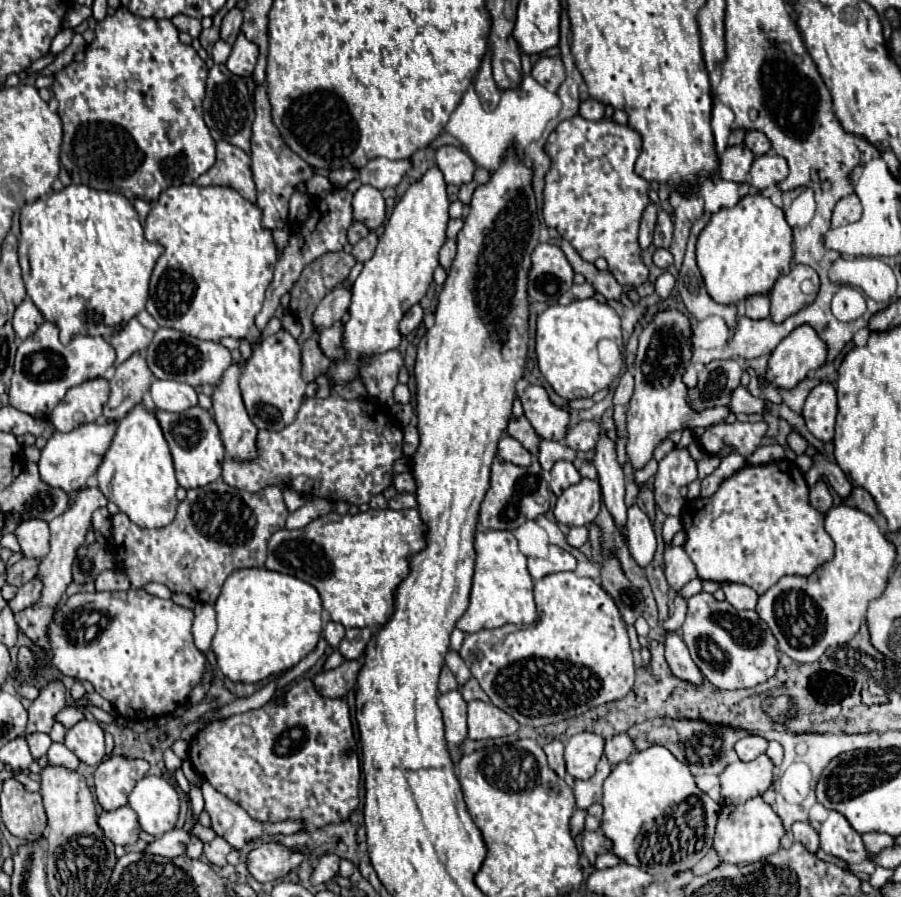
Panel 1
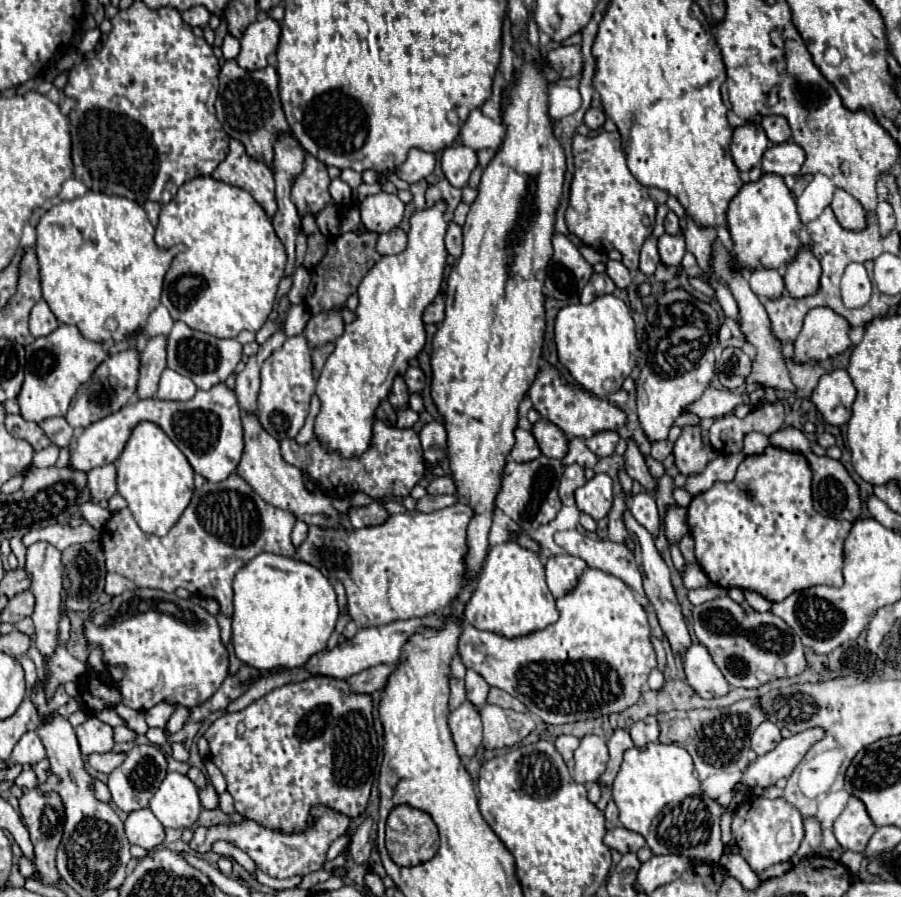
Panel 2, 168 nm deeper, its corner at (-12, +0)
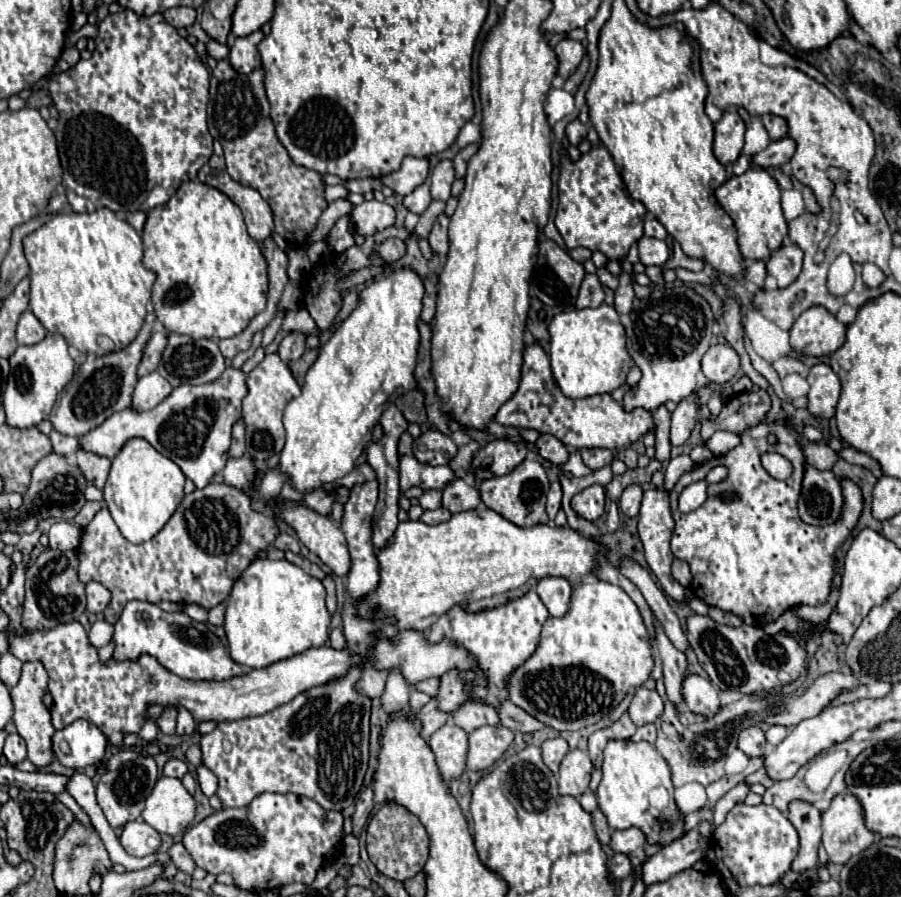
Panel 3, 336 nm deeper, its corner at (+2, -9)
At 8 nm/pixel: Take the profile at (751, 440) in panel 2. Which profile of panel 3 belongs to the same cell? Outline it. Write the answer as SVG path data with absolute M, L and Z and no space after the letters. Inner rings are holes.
M718 431L710 437L710 441L706 441L706 447L716 455L726 455L728 451L732 451L732 447L740 445L740 437L736 433L728 433L728 431Z

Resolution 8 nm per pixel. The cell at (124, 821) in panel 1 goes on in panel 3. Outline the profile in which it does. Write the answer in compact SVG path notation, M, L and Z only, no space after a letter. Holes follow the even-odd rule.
M142 819L124 825L120 835L120 845L134 857L144 857L160 849L160 833L152 829Z

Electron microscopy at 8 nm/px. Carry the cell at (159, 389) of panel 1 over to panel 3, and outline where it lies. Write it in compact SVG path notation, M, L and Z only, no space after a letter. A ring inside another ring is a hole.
M154 371L138 381L134 389L132 405L134 409L148 411L148 409L154 409L158 403L162 403L170 393L172 393L172 385L160 373Z

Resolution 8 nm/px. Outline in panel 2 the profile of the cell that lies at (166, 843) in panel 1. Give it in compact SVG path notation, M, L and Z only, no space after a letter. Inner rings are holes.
M318 804L310 808L310 816L312 816L312 824L304 830L304 832L282 832L282 830L272 830L262 826L260 822L254 820L244 820L242 824L218 824L218 826L198 826L194 830L194 838L190 842L190 848L194 852L206 854L212 850L212 844L216 840L226 840L234 846L238 846L240 850L244 850L252 862L256 864L258 870L262 870L264 874L272 876L272 878L290 878L290 876L304 876L316 870L324 870L326 864L326 852L330 848L330 844L344 836L350 824L350 818L332 810L330 806Z

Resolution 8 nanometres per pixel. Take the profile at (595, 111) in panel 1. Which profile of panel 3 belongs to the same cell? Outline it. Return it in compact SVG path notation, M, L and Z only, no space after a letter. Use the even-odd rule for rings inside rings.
M574 119L568 127L566 127L566 135L568 135L568 141L572 145L578 145L584 137L586 137L586 125L582 125L578 119Z

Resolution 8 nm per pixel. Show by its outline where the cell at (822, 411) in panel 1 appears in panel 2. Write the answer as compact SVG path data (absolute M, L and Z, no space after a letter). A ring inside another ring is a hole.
M836 368L824 374L814 388L810 400L816 404L828 424L842 426L850 418L850 406L854 404L856 388L846 370Z

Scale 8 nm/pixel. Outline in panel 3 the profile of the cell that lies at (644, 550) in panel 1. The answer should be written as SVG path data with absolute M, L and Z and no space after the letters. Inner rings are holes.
M630 485L628 489L624 489L624 493L620 497L620 511L628 517L634 517L634 515L638 515L640 501L642 501L642 489L638 485Z

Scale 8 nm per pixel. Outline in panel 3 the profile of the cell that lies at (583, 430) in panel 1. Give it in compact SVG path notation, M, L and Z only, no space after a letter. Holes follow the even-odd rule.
M582 449L580 455L582 455L582 461L592 471L596 471L596 469L612 463L612 451L610 449Z

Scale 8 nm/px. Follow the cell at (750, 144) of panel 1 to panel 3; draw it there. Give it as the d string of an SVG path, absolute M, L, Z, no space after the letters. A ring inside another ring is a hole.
M764 115L762 117L762 123L770 135L772 141L778 141L778 139L784 139L786 133L788 133L788 125L782 117L776 117L776 115Z

